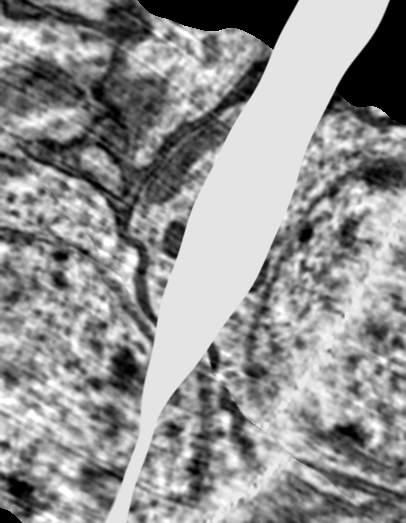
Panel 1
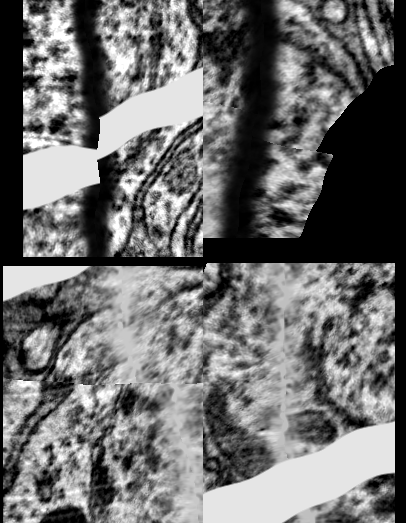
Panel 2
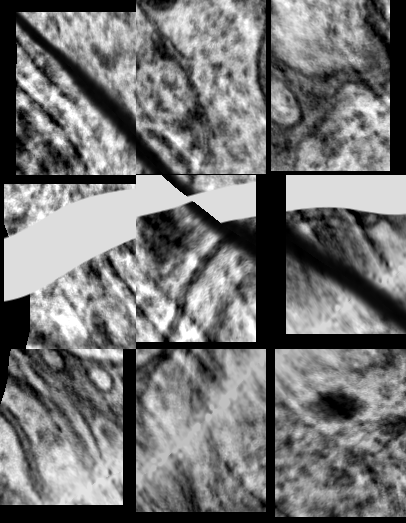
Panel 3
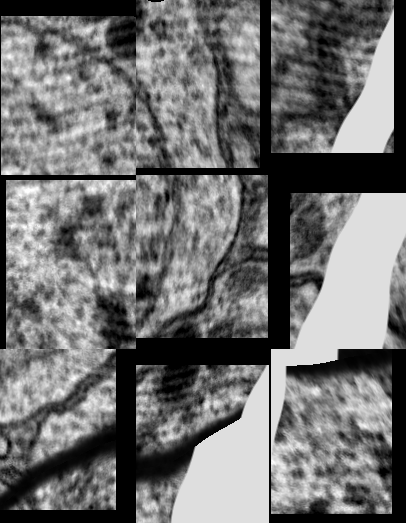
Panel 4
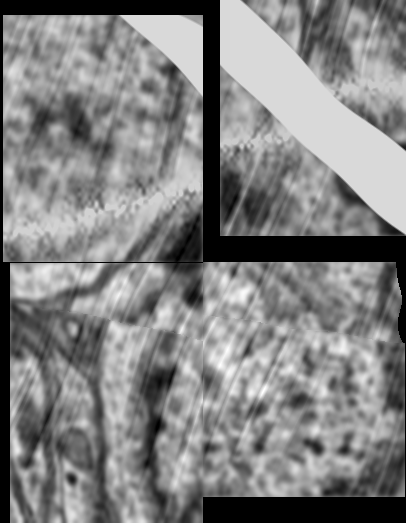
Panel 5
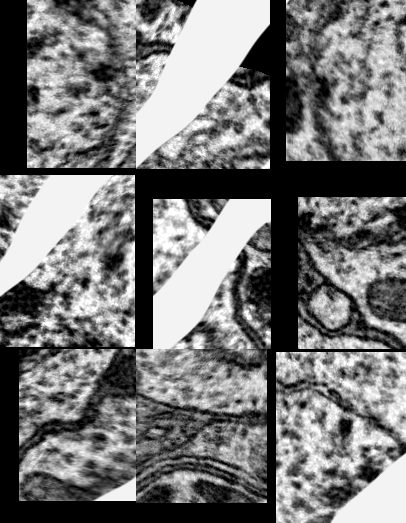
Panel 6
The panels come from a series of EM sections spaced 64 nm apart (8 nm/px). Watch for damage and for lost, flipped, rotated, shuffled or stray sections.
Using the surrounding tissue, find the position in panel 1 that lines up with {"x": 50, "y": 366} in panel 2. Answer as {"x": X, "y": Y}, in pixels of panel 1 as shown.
{"x": 71, "y": 172}

